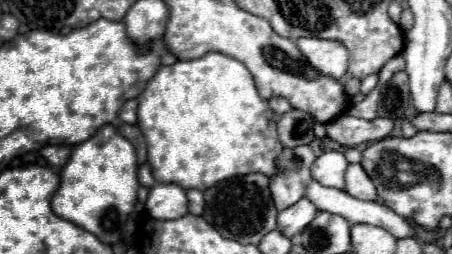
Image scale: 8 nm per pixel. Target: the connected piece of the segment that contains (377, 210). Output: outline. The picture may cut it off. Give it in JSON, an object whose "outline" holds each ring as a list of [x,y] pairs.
{"outline":[[[316,181],[308,183],[306,197],[316,205],[318,211],[342,215],[344,219],[348,219],[350,225],[368,223],[384,227],[394,237],[414,237],[410,223],[400,215],[396,215],[386,205],[382,205],[380,201],[360,201],[350,197],[346,191],[334,187],[322,187]]]}

